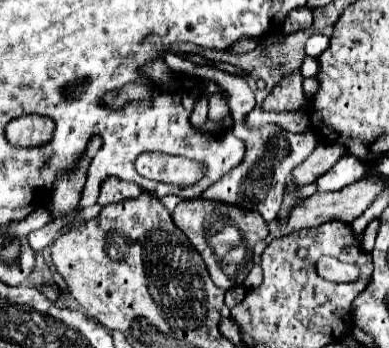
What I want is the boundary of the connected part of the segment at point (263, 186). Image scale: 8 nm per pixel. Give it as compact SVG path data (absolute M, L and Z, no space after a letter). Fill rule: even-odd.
M235 119L233 135L239 137L247 147L243 161L235 169L231 169L223 179L213 183L207 189L207 193L201 193L199 199L245 207L245 209L251 209L251 211L257 211L259 215L263 215L265 221L271 221L279 213L283 191L285 191L287 179L291 177L293 167L311 155L311 151L317 147L317 139L315 139L313 131L297 133L297 135L283 133L283 131L271 129L271 127L253 131L253 129L247 129L247 125L243 125L243 119Z

